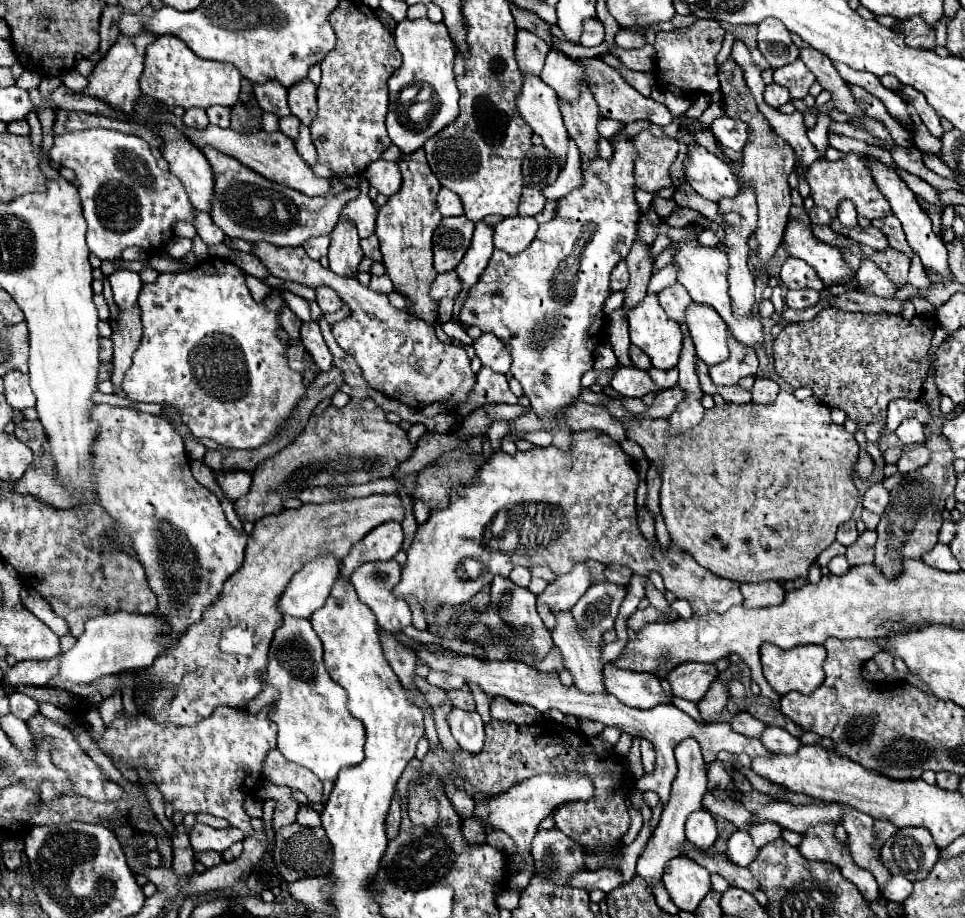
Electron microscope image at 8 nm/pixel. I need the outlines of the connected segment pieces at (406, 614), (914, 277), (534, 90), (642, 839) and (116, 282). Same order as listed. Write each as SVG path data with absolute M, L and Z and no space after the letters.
M396 560L366 562L358 570L354 570L354 574L350 576L350 582L356 588L356 594L358 594L360 602L364 602L376 614L376 620L378 620L382 630L394 634L394 632L402 632L406 626L412 624L412 612L408 608L408 604L392 592L392 588L400 582L400 564Z
M915 253L911 260L908 282L918 288L927 288L932 284L926 274L920 258Z
M524 74L522 78L524 84L516 98L518 112L528 126L542 136L544 146L564 164L568 152L568 132L558 108L558 96L540 80L540 76Z
M658 804L658 806L652 810L652 816L654 816L654 818L652 818L652 824L644 824L644 828L642 828L640 834L638 834L638 838L636 838L630 846L624 846L624 848L620 850L620 858L618 858L616 866L622 870L622 876L624 876L626 882L630 882L630 880L634 878L634 874L636 874L634 868L636 868L636 862L638 862L638 856L642 854L642 850L644 850L650 834L652 834L652 830L656 828L656 824L658 824L658 820L660 820L660 812L662 812L662 804Z
M116 268L110 276L108 276L110 284L112 284L112 292L114 292L114 302L116 304L136 304L138 300L138 292L142 286L142 280L136 272L124 270L124 268Z

